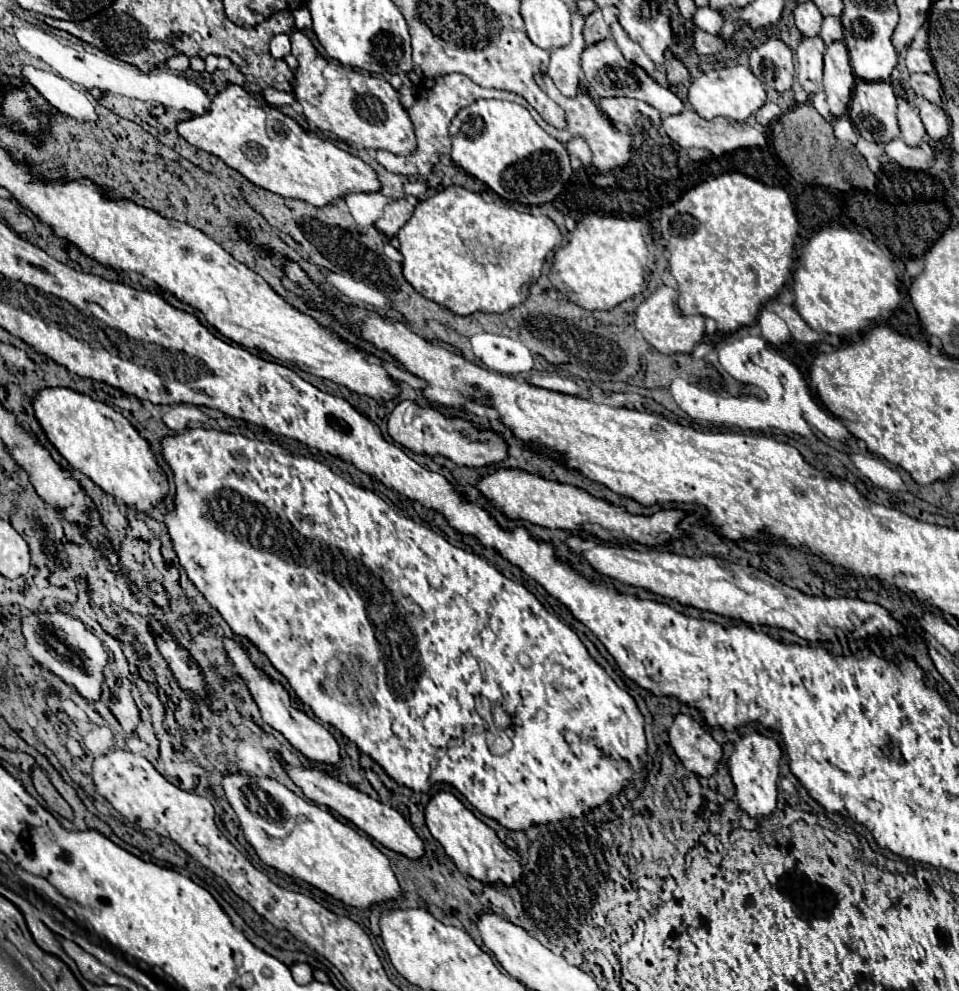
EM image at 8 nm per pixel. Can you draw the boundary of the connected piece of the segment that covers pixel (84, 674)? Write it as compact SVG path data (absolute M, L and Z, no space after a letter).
M24 612L20 618L20 634L26 650L42 668L58 676L88 702L100 700L108 650L104 648L104 642L94 636L78 618L64 612Z

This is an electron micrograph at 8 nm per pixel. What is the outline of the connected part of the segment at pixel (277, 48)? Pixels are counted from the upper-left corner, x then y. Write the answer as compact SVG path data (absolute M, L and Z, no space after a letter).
M276 34L270 42L270 54L274 58L286 58L290 54L290 42L286 34Z

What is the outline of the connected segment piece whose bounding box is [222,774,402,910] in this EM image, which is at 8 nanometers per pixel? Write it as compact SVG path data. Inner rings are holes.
M230 774L224 778L222 786L240 820L244 838L266 866L304 880L332 898L360 910L370 910L386 900L402 898L402 888L390 868L388 858L358 830L338 822L326 808L320 808L314 802L304 802L300 796L272 778L262 780ZM262 796L268 796L270 804L276 808L276 814L266 810L266 798Z

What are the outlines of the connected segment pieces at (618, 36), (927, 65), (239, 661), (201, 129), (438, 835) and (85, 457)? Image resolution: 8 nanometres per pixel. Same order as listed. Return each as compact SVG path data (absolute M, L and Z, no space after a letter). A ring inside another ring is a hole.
M618 22L612 24L612 36L614 36L614 40L616 40L616 44L622 50L626 60L630 60L630 62L638 64L640 68L644 68L650 76L656 72L654 62L644 54L644 50L636 42L630 42L630 38L626 38L626 34L622 34L622 28L618 26Z
M908 48L906 54L906 66L908 72L926 72L926 74L934 74L934 64L932 58L926 50L916 50L916 48Z
M224 638L224 648L226 648L230 660L234 662L236 672L246 680L246 684L248 684L248 688L250 688L250 692L252 692L252 696L254 696L254 700L256 700L260 712L262 712L264 722L268 722L274 730L278 730L278 732L280 732L300 754L304 754L310 762L314 762L314 764L324 764L324 766L338 766L338 764L340 764L340 746L338 746L338 742L334 740L334 736L332 736L322 724L318 724L316 720L312 720L310 716L306 716L302 710L298 710L298 708L292 704L288 692L286 692L280 684L270 682L270 678L264 676L264 674L252 664L248 652L246 652L236 640Z
M228 84L212 98L204 114L178 122L176 128L190 144L222 158L252 184L286 198L298 198L312 206L326 206L342 198L342 194L378 192L378 176L364 160L306 132L294 118L280 110L260 108L258 104L260 102L244 88Z
M438 792L426 806L426 824L432 832L432 836L442 844L442 848L446 850L446 854L452 858L452 862L456 864L456 868L466 874L472 876L484 884L504 884L504 886L512 886L516 882L516 878L520 876L520 866L514 866L510 862L502 862L494 856L492 844L498 842L496 832L486 826L484 822L480 822L456 796L452 796L450 792Z
M42 388L32 396L34 416L48 442L68 460L68 464L88 476L104 492L122 498L136 510L150 510L168 494L168 480L156 464L154 454L134 426L114 408L92 400L72 388Z

